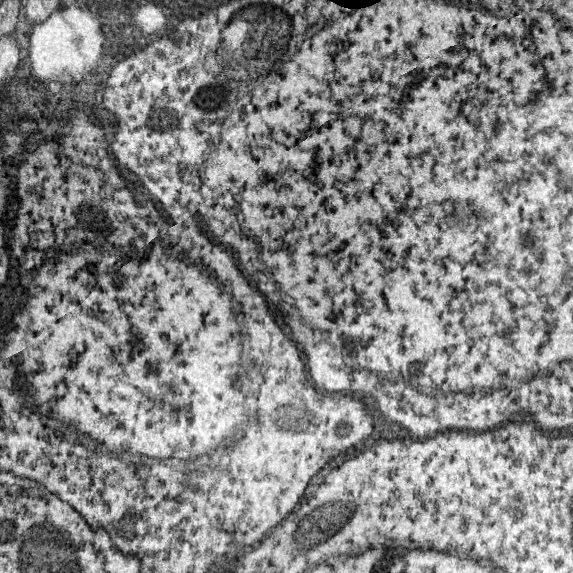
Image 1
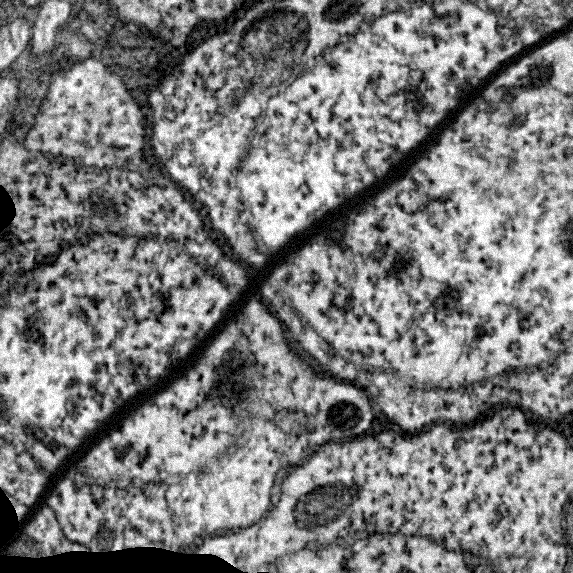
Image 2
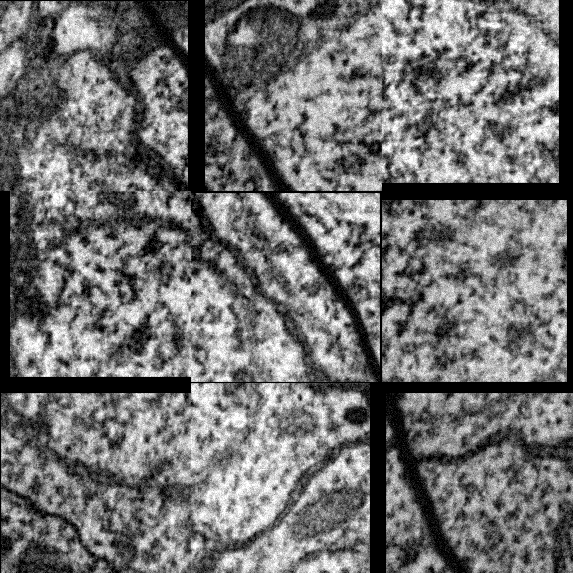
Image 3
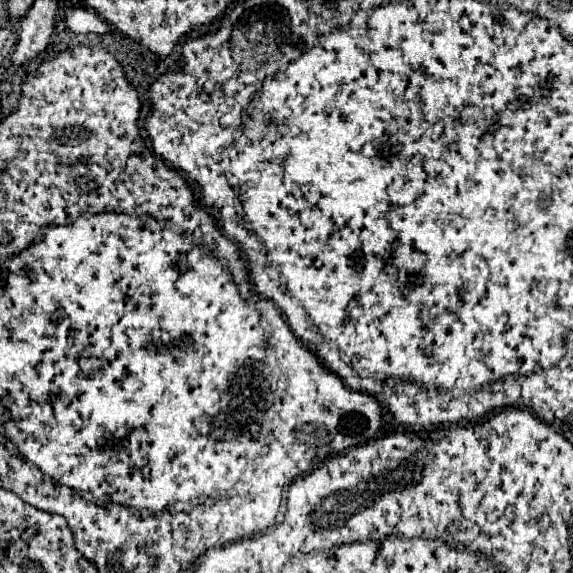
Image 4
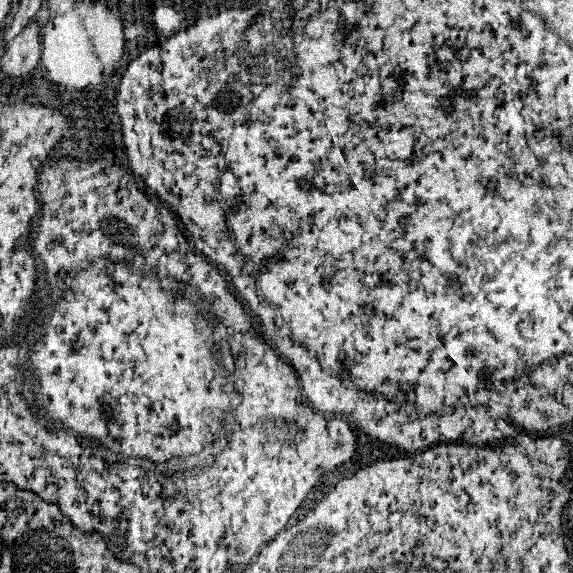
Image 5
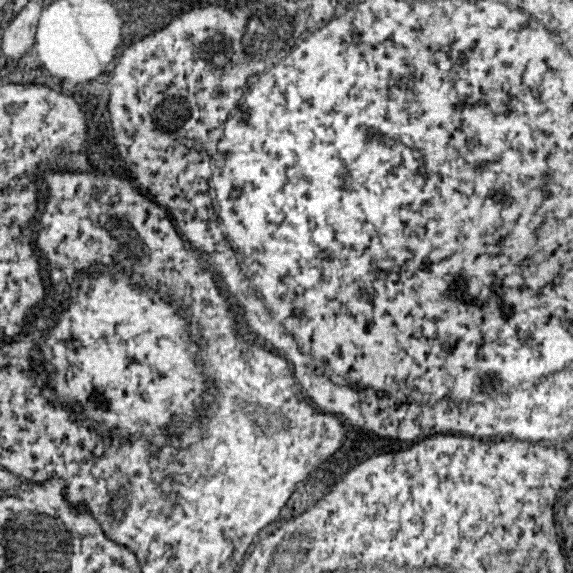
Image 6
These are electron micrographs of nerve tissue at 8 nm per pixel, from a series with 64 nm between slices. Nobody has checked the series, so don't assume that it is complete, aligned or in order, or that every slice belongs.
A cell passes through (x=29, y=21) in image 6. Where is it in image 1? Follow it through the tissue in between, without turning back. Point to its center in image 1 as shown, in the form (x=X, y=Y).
(x=3, y=62)

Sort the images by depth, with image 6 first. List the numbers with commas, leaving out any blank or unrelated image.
6, 5, 1, 3, 2, 4

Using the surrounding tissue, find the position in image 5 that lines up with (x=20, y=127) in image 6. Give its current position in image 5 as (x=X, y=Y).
(x=26, y=136)

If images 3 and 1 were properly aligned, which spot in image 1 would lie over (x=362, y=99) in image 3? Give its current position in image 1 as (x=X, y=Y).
(x=354, y=96)

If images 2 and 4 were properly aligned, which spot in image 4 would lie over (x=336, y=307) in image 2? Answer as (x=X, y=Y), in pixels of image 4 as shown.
(x=348, y=320)

